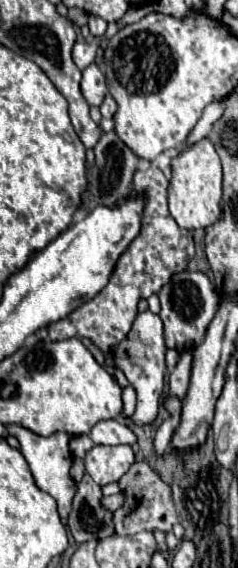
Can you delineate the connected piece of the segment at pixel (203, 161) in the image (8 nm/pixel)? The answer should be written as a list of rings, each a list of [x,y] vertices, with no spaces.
[[[208,139],[192,145],[190,149],[182,151],[176,159],[172,159],[168,205],[170,205],[170,215],[180,227],[194,231],[194,229],[206,229],[212,223],[216,223],[222,215],[220,199],[222,199],[222,165],[214,145]]]

